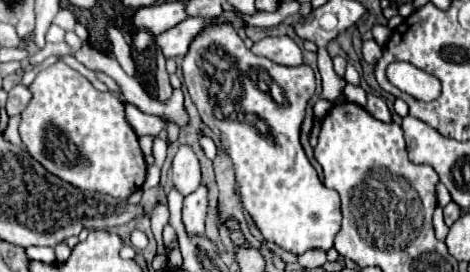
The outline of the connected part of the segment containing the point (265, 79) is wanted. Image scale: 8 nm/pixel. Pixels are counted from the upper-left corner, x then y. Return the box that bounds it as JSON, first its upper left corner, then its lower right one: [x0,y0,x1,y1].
[181,21,341,255]

